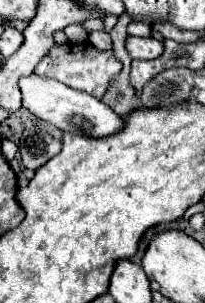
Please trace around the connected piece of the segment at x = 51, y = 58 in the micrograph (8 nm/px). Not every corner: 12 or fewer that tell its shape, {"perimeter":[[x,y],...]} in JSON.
{"perimeter":[[54,45],[34,73],[102,99],[120,73],[112,51]]}

